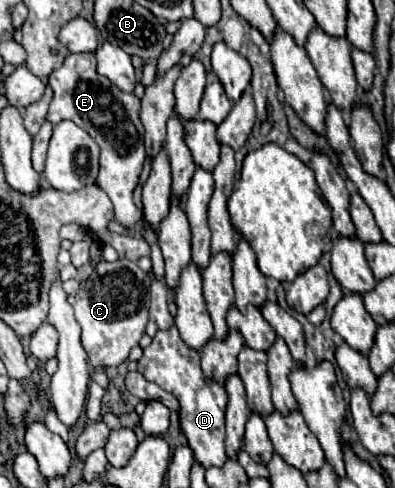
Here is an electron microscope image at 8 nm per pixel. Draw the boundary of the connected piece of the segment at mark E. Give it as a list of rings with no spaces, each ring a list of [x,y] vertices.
[[[71,53],[67,55],[67,59],[63,61],[61,67],[57,67],[51,75],[49,75],[49,85],[53,87],[55,95],[53,101],[49,105],[49,113],[47,119],[57,125],[59,121],[73,121],[77,123],[81,129],[85,129],[101,147],[101,169],[99,169],[99,177],[97,177],[97,185],[109,195],[109,199],[115,205],[115,221],[121,223],[125,229],[135,227],[141,221],[141,211],[135,207],[133,203],[133,189],[139,183],[139,175],[143,171],[143,161],[147,157],[145,147],[143,147],[143,125],[139,121],[139,99],[133,93],[125,93],[119,91],[119,87],[115,87],[107,77],[99,75],[95,69],[95,55],[93,53]]]

